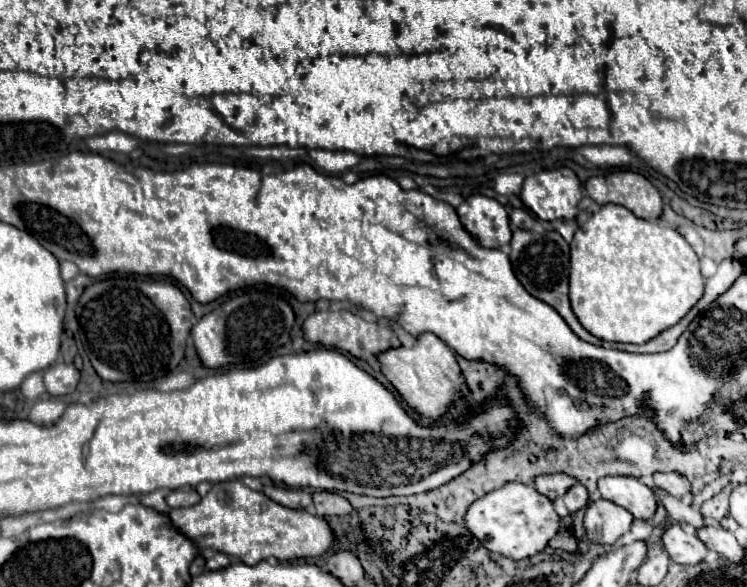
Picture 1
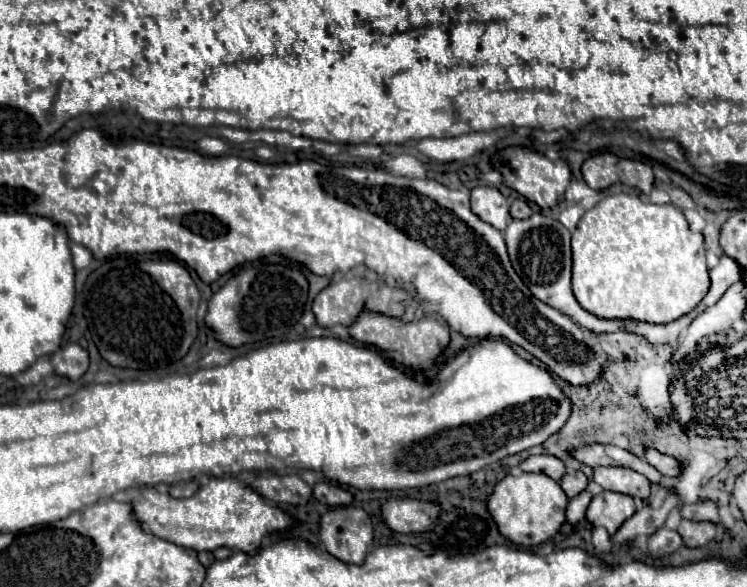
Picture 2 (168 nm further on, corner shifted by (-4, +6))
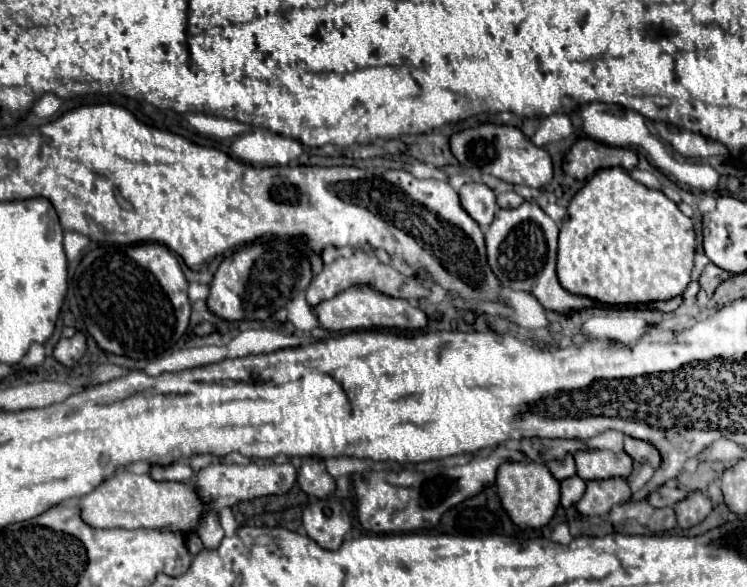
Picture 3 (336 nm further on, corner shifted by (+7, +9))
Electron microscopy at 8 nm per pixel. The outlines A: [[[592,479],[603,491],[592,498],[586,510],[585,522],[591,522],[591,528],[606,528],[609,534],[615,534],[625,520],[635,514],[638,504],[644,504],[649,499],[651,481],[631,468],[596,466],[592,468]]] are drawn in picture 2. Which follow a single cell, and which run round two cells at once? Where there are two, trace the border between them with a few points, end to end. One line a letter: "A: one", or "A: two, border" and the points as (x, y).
A: two, border (603, 490), (627, 493), (637, 504)

